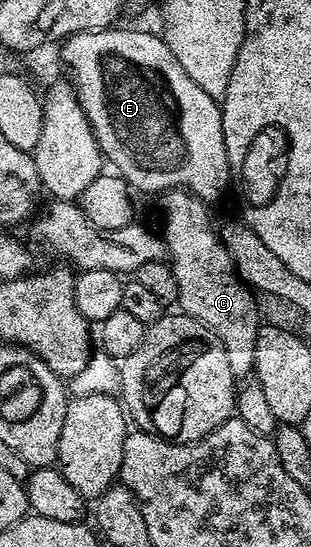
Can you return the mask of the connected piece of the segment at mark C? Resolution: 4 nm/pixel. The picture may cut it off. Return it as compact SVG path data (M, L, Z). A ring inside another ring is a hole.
M172 188L166 190L159 197L159 208L163 222L159 226L163 238L164 251L174 274L178 288L178 307L187 316L195 317L207 328L217 333L225 346L228 355L229 370L237 380L245 380L255 369L256 340L261 327L259 308L255 299L256 295L241 280L234 270L231 255L225 250L223 243L218 238L218 233L209 222L206 203L198 196L193 195L185 188Z

